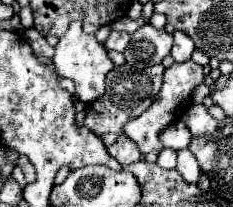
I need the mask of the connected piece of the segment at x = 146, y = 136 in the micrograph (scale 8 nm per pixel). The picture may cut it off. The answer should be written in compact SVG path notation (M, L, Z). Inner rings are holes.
M192 60L188 62L182 62L182 64L172 64L170 68L166 68L164 72L164 84L160 88L160 94L158 94L158 100L146 110L142 112L138 118L134 120L128 120L126 126L124 126L124 134L134 140L140 148L142 154L150 154L150 152L162 152L162 142L160 142L160 134L166 126L170 126L172 122L178 120L178 116L182 114L182 110L186 108L186 104L190 102L190 94L196 86L200 86L204 82L204 72L202 72L202 66L194 64Z

